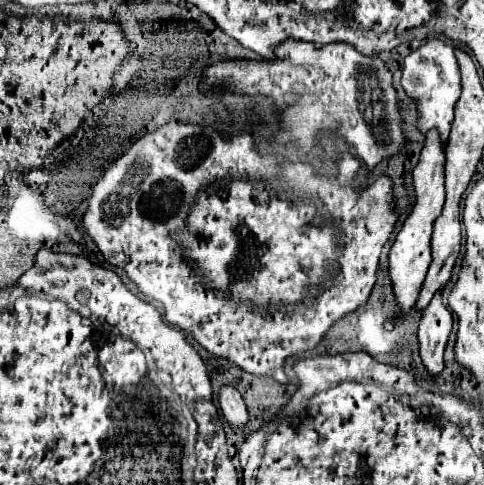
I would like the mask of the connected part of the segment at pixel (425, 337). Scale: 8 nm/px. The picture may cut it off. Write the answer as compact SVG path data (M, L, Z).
M441 294L433 296L419 322L419 354L431 376L443 372L443 350L453 326L453 316L445 308Z

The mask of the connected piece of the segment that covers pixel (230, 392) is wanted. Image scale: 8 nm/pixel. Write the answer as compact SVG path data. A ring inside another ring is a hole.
M223 386L221 388L221 392L219 392L219 404L221 404L221 412L223 412L225 420L233 428L243 428L249 422L247 406L245 406L239 390L235 390L233 386Z

